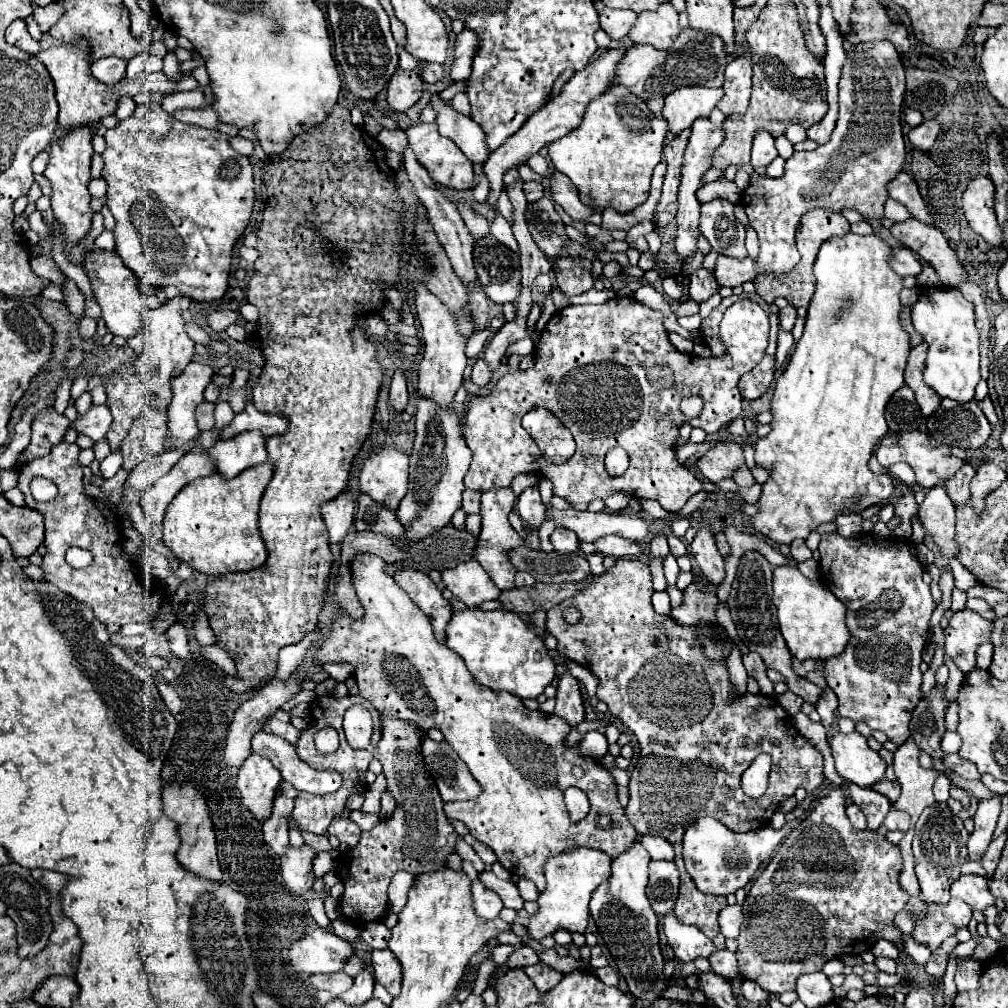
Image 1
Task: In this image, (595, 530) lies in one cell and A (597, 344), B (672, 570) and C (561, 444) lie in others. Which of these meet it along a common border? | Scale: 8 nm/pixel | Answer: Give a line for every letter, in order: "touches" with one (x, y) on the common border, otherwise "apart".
A: touches (578, 509)
B: apart
C: apart

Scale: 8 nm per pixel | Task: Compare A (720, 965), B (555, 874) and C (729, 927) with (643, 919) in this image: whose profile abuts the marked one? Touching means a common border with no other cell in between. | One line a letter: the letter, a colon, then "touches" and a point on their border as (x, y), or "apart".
A: apart
B: touches (598, 886)
C: apart

